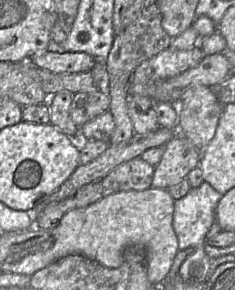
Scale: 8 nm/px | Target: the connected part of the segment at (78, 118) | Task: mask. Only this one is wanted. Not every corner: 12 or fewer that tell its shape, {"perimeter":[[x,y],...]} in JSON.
{"perimeter":[[100,90],[74,93],[70,117],[78,128],[109,110]]}

